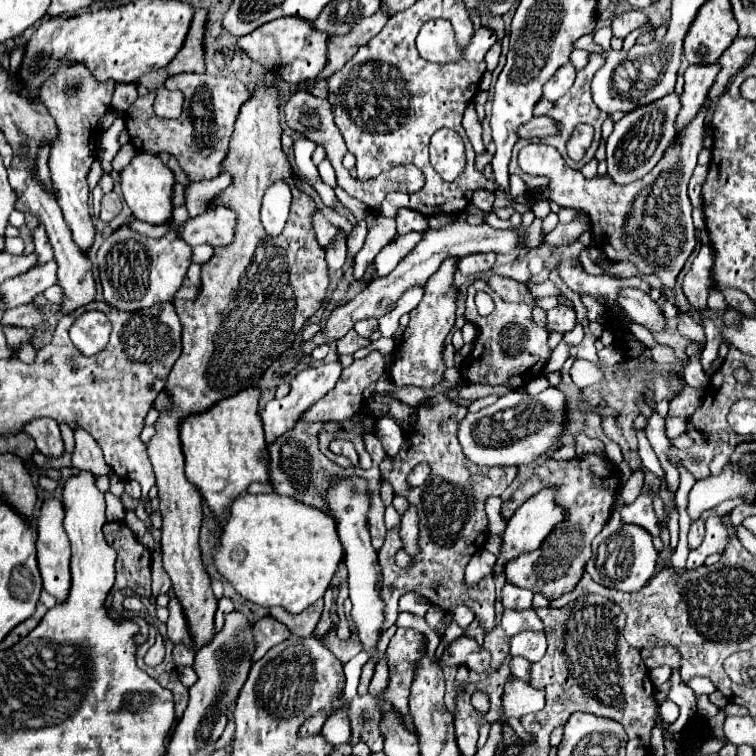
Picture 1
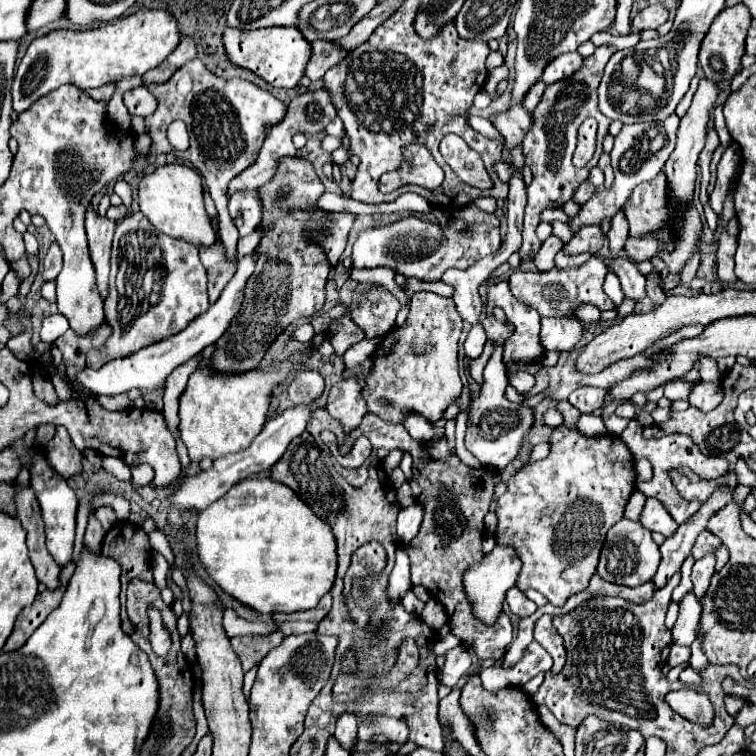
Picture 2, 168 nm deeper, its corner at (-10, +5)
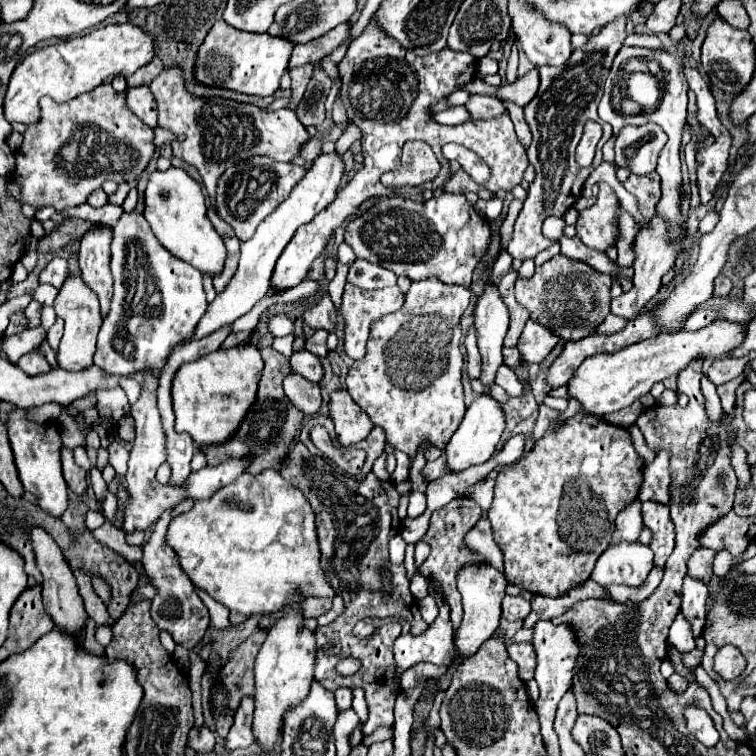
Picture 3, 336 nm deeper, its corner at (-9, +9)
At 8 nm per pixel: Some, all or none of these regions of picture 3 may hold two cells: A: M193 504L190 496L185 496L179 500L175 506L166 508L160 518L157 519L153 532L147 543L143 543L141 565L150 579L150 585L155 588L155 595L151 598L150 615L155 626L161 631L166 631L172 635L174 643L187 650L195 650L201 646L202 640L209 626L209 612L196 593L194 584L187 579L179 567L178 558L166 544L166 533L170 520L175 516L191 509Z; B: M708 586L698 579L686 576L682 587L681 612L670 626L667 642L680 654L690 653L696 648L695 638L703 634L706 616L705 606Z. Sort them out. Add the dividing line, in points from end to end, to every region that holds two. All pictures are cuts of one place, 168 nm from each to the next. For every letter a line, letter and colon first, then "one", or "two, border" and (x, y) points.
A: one
B: two, border (681, 612), (683, 618), (691, 626), (691, 631), (696, 636)

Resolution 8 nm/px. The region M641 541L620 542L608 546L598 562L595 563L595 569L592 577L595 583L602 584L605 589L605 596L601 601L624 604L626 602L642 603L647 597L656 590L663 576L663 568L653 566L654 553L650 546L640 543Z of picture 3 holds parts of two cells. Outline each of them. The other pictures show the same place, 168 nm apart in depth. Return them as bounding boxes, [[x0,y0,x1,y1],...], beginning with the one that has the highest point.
[[589,540,654,586],[600,566,663,604]]

